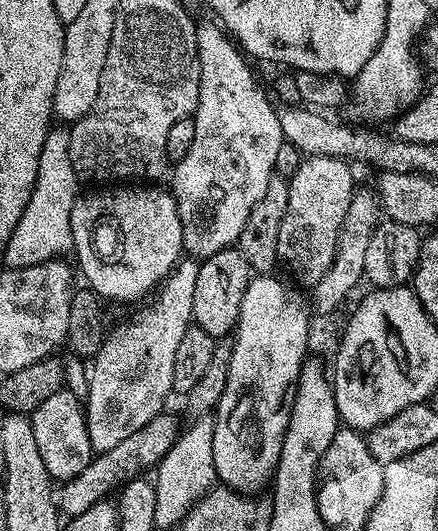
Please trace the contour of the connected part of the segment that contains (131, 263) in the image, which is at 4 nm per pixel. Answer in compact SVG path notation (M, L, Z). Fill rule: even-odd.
M115 184L112 185L110 188L91 188L91 190L86 194L86 192L80 193L78 197L75 199L75 203L73 204L73 216L71 217L71 235L73 236L73 258L76 258L79 261L79 270L83 273L83 278L88 287L91 290L95 291L98 294L100 299L107 300L107 298L112 298L115 302L131 302L134 298L139 298L142 294L147 294L156 289L162 283L163 279L167 277L168 274L171 273L172 270L175 268L176 262L180 261L181 255L184 253L183 248L183 237L181 236L181 220L179 219L179 213L177 212L177 204L175 203L175 196L171 193L170 189L164 188L163 190L159 187L159 184Z

